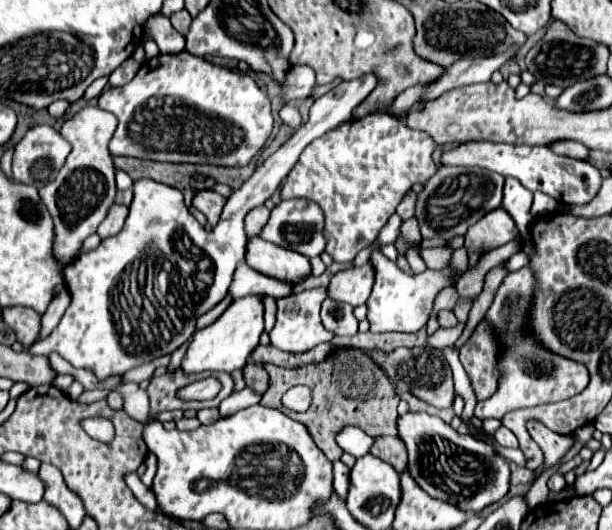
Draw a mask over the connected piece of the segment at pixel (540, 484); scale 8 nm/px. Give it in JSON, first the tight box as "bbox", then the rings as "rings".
{"bbox":[525,469,557,507],"rings":[[[551,469],[551,471],[543,473],[543,475],[531,485],[531,489],[529,489],[527,495],[525,495],[529,507],[537,507],[537,505],[547,503],[547,493],[549,493],[549,489],[547,489],[547,479],[549,479],[549,475],[553,475],[555,471],[557,471],[557,469]]]}

